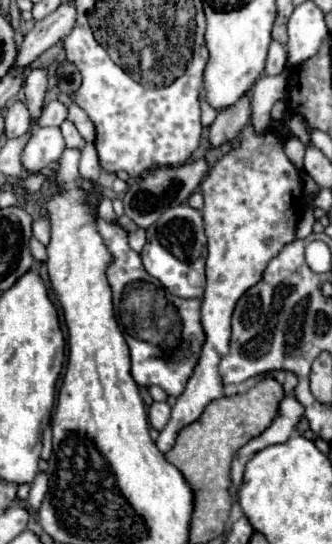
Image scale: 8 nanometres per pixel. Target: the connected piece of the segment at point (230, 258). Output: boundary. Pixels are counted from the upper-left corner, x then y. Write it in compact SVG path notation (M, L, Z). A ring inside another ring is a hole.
M247 125L209 175L201 183L201 195L205 205L203 225L207 235L207 287L201 303L201 327L205 341L185 391L177 397L171 419L155 441L161 453L167 453L179 429L197 421L203 409L213 401L225 397L219 377L219 361L229 351L231 339L231 315L237 299L253 287L267 267L267 263L295 239L297 223L305 211L303 181L297 167L287 159L283 151L283 139L273 133L257 133L253 125Z

